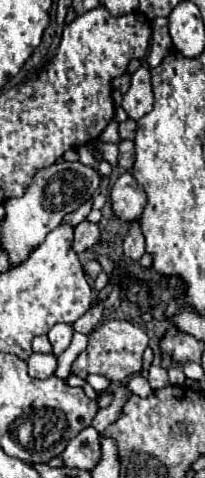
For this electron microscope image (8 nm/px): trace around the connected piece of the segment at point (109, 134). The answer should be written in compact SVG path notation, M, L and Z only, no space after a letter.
M112 119L110 125L102 131L100 141L104 141L104 143L118 143L118 141L120 141L120 137L118 137L118 123L116 123L114 119Z

